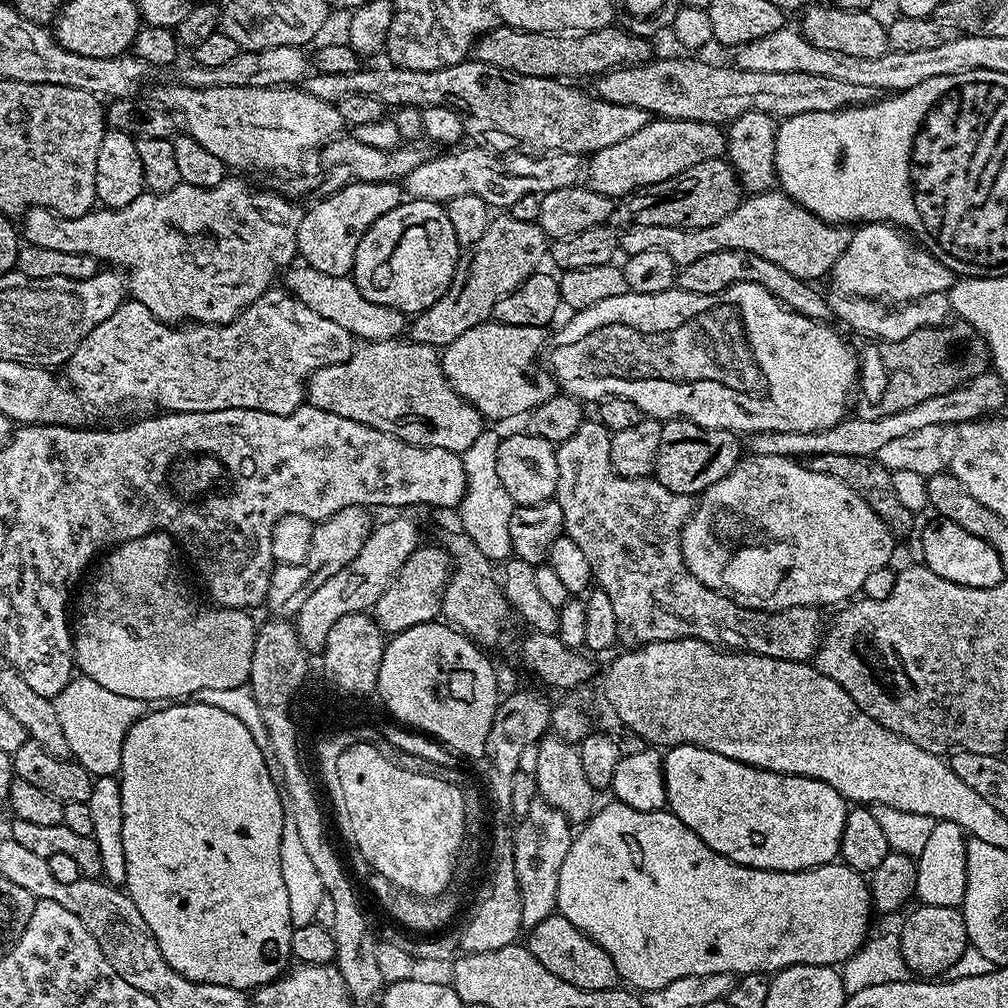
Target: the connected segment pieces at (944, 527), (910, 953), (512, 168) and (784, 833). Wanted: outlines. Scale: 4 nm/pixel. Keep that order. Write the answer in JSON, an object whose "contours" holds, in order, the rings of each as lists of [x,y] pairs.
{"contours":[[[[932,518],[920,532],[920,552],[924,555],[923,567],[946,582],[967,588],[989,588],[1005,583],[1006,573],[1002,570],[1002,562],[998,562],[994,546],[967,530],[962,530],[962,526],[953,520]]],[[[920,904],[898,928],[902,958],[909,973],[920,978],[940,978],[943,972],[951,973],[962,954],[969,948],[966,922],[960,908]]],[[[484,146],[468,147],[472,148],[445,151],[448,152],[445,156],[434,154],[422,166],[410,170],[402,182],[403,191],[411,199],[443,205],[447,205],[450,198],[459,198],[461,194],[474,194],[482,198],[489,209],[508,210],[514,202],[518,202],[518,198],[526,198],[526,194],[543,196],[545,192],[569,188],[582,180],[582,160],[574,152],[550,152],[534,157],[521,152],[501,154]]],[[[673,744],[663,757],[667,811],[690,826],[710,850],[747,868],[765,868],[771,872],[801,872],[831,864],[839,857],[850,804],[838,790],[834,790],[834,786],[809,776],[787,776],[784,772],[756,768],[753,764],[714,754],[714,750],[706,750],[697,744]]]]}

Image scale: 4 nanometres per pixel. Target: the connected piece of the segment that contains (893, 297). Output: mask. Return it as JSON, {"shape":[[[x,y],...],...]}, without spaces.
{"shape":[[[887,222],[861,223],[853,231],[850,246],[846,246],[838,262],[834,262],[830,280],[840,287],[837,289],[843,295],[864,296],[867,300],[899,306],[926,294],[948,292],[954,283],[954,273],[901,229]]]}

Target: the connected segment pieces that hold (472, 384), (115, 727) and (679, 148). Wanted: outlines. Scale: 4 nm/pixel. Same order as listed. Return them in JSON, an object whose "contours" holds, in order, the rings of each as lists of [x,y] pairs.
{"contours":[[[[487,320],[471,330],[466,330],[465,334],[448,344],[441,353],[441,364],[455,392],[464,400],[470,401],[481,416],[489,421],[512,420],[523,412],[531,413],[539,404],[557,395],[556,381],[552,379],[552,373],[541,360],[545,344],[545,329],[534,326],[506,326]]],[[[76,674],[54,697],[54,703],[58,722],[62,722],[62,734],[66,734],[66,742],[76,763],[91,772],[93,777],[116,776],[122,762],[126,734],[146,715],[145,701],[114,694],[106,690],[106,686],[98,686],[98,682]]],[[[656,118],[638,130],[638,134],[630,134],[630,138],[614,142],[614,146],[591,153],[592,161],[586,164],[586,184],[598,194],[624,198],[669,183],[673,176],[690,170],[690,166],[723,157],[725,152],[726,136],[719,124]]]]}

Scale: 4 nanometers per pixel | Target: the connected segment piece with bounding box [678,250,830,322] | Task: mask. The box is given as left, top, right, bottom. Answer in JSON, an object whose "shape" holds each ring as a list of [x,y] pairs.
{"shape":[[[718,250],[718,254],[706,254],[706,258],[698,258],[698,262],[683,265],[678,272],[678,288],[681,292],[694,294],[718,294],[732,284],[757,284],[762,286],[784,307],[800,316],[811,320],[827,321],[830,316],[829,301],[815,292],[813,285],[807,280],[794,278],[782,270],[782,266],[774,266],[774,262],[766,262],[766,258],[758,254],[750,254],[750,250]]]}

